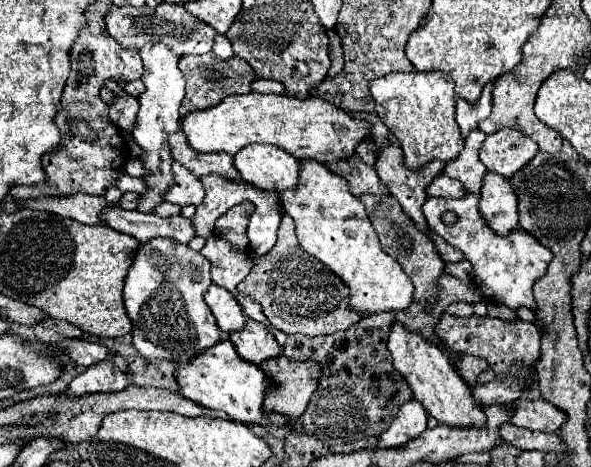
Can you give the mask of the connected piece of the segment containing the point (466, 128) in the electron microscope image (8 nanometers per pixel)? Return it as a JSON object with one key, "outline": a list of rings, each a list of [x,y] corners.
{"outline":[[[493,82],[485,84],[485,88],[481,92],[481,98],[473,104],[465,102],[463,98],[457,98],[455,120],[461,128],[463,138],[467,138],[467,134],[473,132],[477,128],[477,124],[489,116],[489,112],[491,112],[491,88],[493,88]]]}

